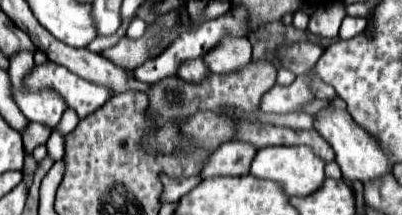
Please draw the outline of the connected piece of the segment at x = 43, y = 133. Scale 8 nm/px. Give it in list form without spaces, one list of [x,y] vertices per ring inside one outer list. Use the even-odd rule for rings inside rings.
[[[30,122],[20,134],[22,134],[22,142],[24,142],[24,150],[30,154],[36,146],[44,144],[50,136],[50,128],[44,126],[44,124],[38,124],[38,122]]]

